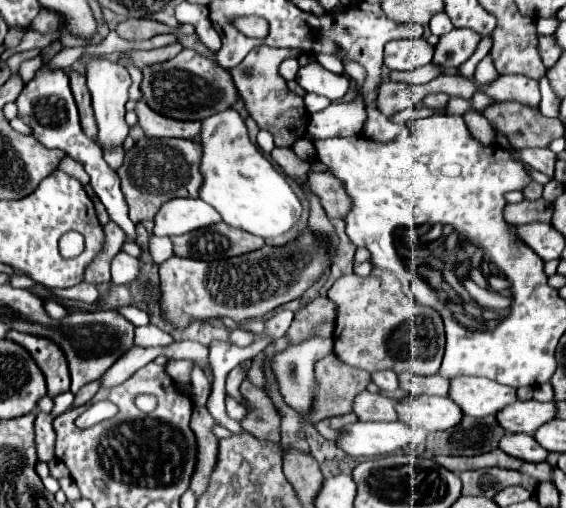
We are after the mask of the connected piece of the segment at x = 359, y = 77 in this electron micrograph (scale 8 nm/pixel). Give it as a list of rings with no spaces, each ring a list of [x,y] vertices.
[[[344,62],[344,74],[346,76],[350,76],[350,78],[354,78],[356,82],[358,82],[358,92],[360,92],[360,84],[362,84],[362,80],[364,80],[364,68],[360,68],[360,64],[350,64],[350,62]]]

